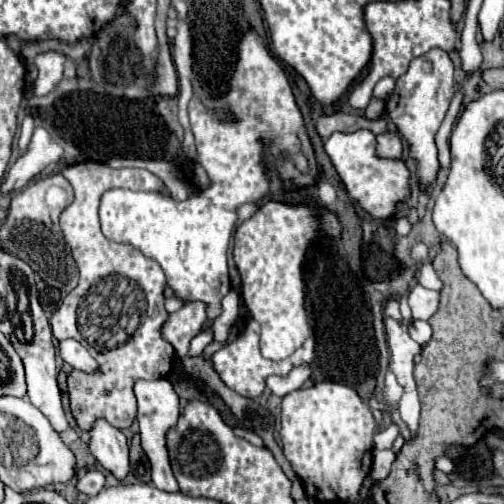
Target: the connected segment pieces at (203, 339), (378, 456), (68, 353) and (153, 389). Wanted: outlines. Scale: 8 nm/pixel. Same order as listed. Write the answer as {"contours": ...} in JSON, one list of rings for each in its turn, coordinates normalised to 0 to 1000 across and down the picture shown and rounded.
{"contours":[[[[423,655],[399,657],[377,679],[373,706],[391,708],[405,696],[407,688],[423,677]]],[[[742,893],[742,929],[734,937],[738,952],[750,956],[750,952],[762,952],[770,940],[774,940],[774,925],[782,917],[782,897],[778,893]]],[[[119,675],[115,679],[115,694],[127,718],[135,718],[143,730],[167,734],[167,738],[183,738],[190,734],[190,714],[175,702],[175,694],[155,679],[155,675]]],[[[329,750],[313,754],[270,754],[266,758],[266,786],[274,798],[274,821],[270,833],[278,841],[278,869],[282,869],[282,889],[298,913],[302,925],[302,956],[310,968],[329,972],[329,976],[349,976],[353,956],[341,940],[337,913],[333,913],[333,889],[329,889],[329,861],[341,845],[349,845],[353,825],[357,825],[357,806],[353,806],[353,782],[345,778],[345,766]]]]}

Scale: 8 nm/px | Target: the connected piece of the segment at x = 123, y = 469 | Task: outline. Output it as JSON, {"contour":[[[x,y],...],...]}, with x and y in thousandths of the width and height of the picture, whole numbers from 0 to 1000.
{"contour":[[[190,833],[179,853],[179,897],[190,905],[190,913],[222,937],[238,956],[258,937],[254,917],[254,877],[250,865],[218,845],[206,833]]]}

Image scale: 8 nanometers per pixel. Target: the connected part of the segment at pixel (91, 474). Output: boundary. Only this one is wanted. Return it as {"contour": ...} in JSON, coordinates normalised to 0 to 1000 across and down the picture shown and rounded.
{"contour":[[[175,933],[175,937],[163,937],[155,944],[155,956],[151,956],[151,972],[159,980],[171,980],[171,984],[190,984],[202,968],[206,968],[206,940],[194,937],[194,933]]]}

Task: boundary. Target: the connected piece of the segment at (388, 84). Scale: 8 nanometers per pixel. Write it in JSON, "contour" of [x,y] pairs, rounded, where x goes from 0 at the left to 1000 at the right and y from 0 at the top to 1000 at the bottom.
{"contour":[[[758,155],[746,171],[742,171],[742,183],[738,190],[750,194],[750,198],[766,198],[782,179],[782,155]]]}

